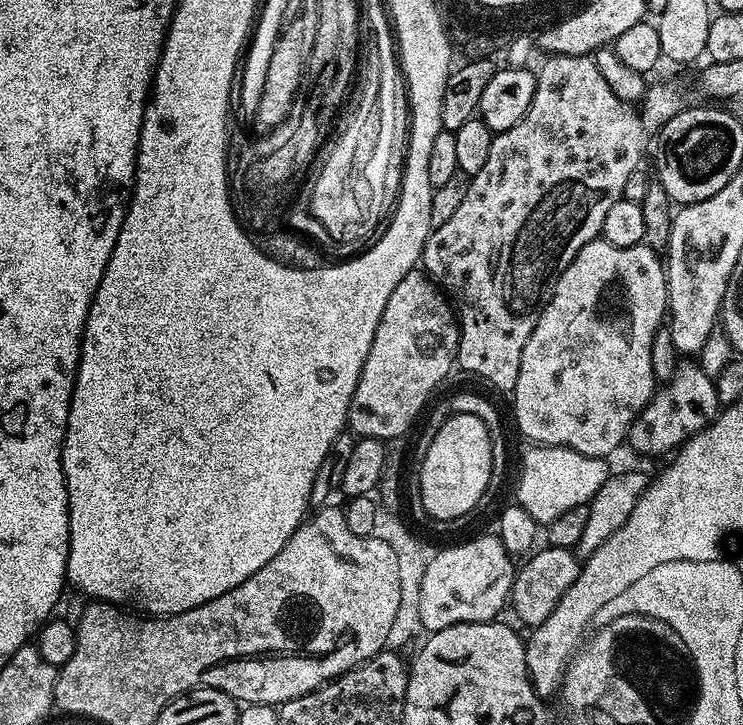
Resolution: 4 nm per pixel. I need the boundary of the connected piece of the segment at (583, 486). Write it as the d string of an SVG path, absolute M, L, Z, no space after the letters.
M536 444L528 446L520 460L520 485L516 488L515 499L525 508L526 513L541 525L572 510L574 506L588 504L598 490L608 481L609 461L598 456L578 454L578 450L559 448L557 444Z

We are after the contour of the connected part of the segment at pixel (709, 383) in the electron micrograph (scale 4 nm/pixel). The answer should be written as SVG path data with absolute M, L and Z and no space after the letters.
M677 363L672 377L666 381L666 386L657 387L652 393L652 399L635 413L632 423L628 426L627 447L632 447L644 456L660 456L668 451L671 453L712 423L720 407L721 402L713 377L704 373L699 363Z

